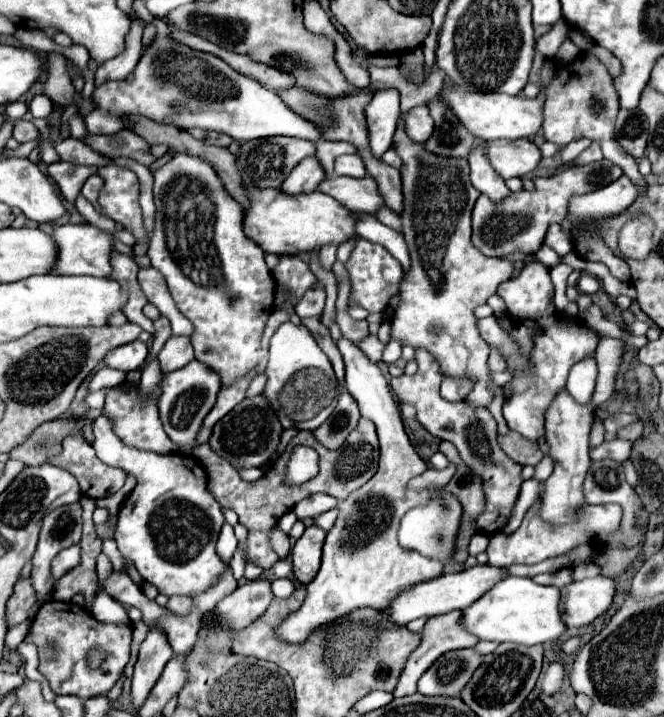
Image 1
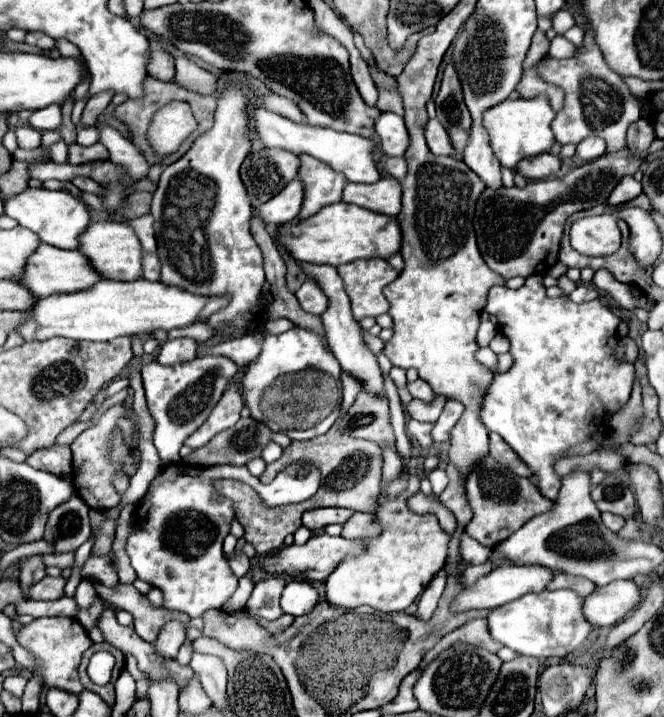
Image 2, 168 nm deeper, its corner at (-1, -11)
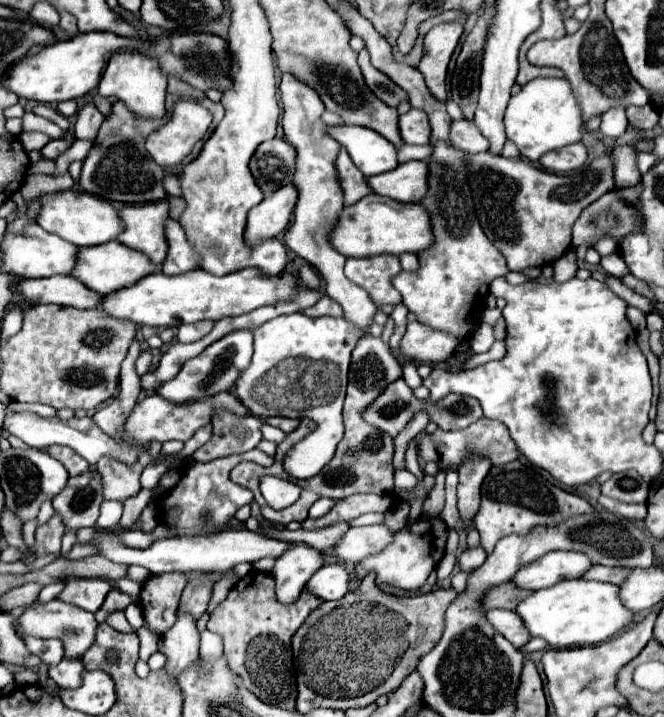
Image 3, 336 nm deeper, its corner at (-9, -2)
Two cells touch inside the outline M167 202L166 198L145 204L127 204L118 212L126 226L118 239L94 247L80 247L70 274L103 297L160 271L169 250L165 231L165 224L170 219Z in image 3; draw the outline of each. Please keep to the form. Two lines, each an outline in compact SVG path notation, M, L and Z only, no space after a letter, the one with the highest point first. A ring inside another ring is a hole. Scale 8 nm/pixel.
M167 198L145 204L127 204L118 213L126 229L117 241L147 255L155 264L163 264L168 255L165 224L170 219Z
M113 240L94 247L80 247L77 254L76 265L70 273L80 283L89 289L101 294L102 297L110 292L120 291L121 288L132 286L138 280L144 279L146 275L152 275L160 271L161 264L150 261L147 255L126 247L120 241Z

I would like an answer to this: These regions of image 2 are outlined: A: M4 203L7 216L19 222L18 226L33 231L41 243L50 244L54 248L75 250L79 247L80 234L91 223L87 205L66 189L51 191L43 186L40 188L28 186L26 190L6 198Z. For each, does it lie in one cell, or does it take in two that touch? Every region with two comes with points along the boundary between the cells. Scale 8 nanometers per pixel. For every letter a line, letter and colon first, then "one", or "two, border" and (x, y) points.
A: one

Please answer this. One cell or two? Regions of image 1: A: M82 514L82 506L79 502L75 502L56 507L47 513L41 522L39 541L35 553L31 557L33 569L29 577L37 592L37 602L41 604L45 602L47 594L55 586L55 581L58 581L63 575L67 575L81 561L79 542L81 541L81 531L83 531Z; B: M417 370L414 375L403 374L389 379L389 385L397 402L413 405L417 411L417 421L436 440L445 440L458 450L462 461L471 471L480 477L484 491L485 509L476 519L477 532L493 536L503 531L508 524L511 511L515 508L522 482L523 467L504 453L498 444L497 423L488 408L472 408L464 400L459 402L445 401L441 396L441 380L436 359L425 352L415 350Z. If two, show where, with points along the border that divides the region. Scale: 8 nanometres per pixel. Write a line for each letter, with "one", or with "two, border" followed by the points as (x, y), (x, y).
A: two, border (78, 544), (71, 544), (64, 548), (51, 561), (49, 572), (55, 580)
B: one

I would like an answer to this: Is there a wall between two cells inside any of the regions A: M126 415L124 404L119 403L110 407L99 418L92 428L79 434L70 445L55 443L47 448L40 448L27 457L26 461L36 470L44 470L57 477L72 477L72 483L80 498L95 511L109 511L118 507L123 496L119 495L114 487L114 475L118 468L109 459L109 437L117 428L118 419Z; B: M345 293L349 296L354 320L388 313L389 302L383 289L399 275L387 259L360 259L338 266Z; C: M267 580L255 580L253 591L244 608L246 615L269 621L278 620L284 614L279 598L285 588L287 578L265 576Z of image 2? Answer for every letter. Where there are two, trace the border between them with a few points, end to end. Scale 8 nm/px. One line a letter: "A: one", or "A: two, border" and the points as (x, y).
A: two, border (70, 445), (71, 460), (71, 475)
B: one
C: one

